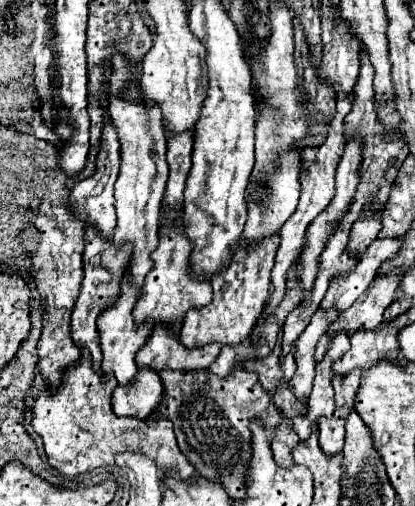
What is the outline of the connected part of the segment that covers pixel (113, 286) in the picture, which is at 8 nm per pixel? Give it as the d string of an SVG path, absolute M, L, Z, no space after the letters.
M85 226L85 252L83 252L83 268L85 278L81 284L81 294L77 298L77 304L71 314L71 334L77 346L87 348L93 358L93 368L101 370L101 346L99 346L99 332L95 328L97 316L119 296L119 282L123 276L123 270L131 256L131 248L115 248L111 240L103 240L99 232L95 232L95 226Z

